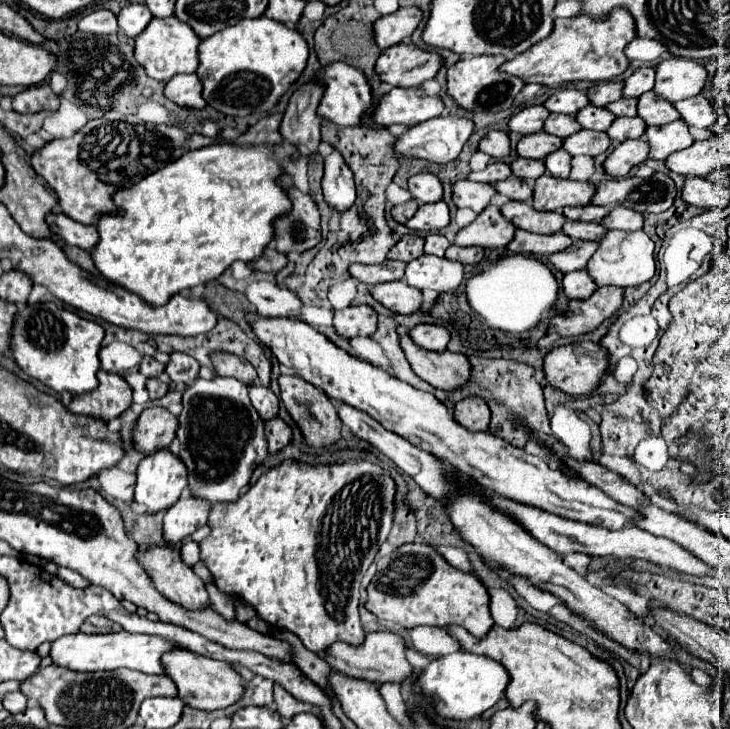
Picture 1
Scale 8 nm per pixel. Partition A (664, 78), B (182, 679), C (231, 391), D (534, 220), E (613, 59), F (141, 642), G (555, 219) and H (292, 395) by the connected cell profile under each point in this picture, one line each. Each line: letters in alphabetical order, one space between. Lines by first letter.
A
B
C
D G
E
F
H

